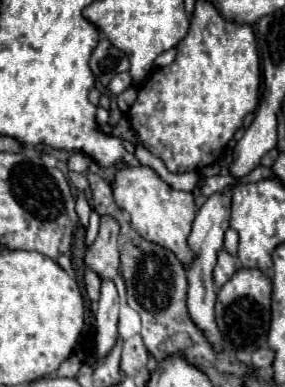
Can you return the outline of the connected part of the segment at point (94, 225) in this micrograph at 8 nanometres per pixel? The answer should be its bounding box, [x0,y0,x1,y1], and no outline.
[87,211,101,247]

